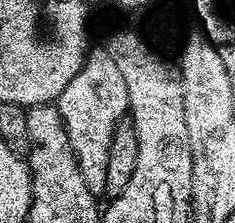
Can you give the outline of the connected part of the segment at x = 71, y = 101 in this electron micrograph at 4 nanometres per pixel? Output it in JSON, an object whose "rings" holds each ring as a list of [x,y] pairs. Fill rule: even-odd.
{"rings":[[[107,49],[101,51],[90,50],[85,56],[85,63],[71,81],[67,81],[67,89],[55,101],[58,114],[61,115],[61,124],[65,126],[65,133],[69,138],[69,145],[73,156],[77,159],[77,168],[87,185],[87,189],[94,197],[105,191],[107,179],[107,157],[113,140],[112,131],[118,123],[126,118],[129,109],[127,97],[127,81],[123,81],[123,73],[119,73],[119,65],[115,65],[113,55]],[[84,79],[101,79],[105,87],[113,87],[113,95],[109,91],[81,91],[85,87]],[[72,107],[77,107],[73,115],[85,127],[72,127],[73,119],[68,115]]]}

